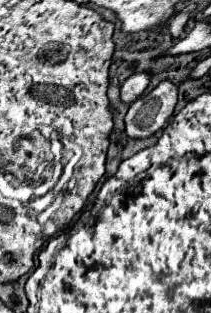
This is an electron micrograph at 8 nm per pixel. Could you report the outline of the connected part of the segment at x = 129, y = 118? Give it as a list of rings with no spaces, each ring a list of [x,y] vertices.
[[[162,81],[148,95],[138,97],[124,115],[124,133],[130,139],[152,137],[172,117],[178,89],[170,81]]]

